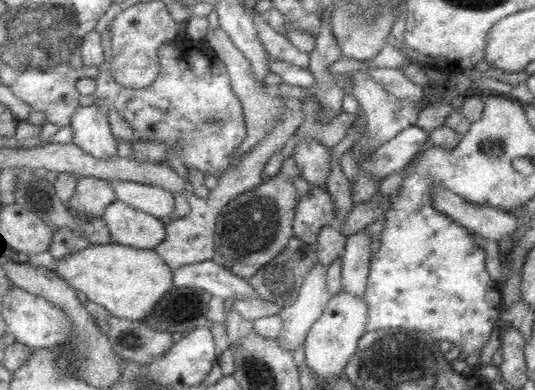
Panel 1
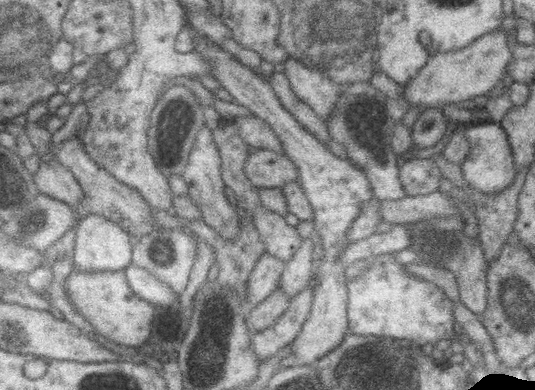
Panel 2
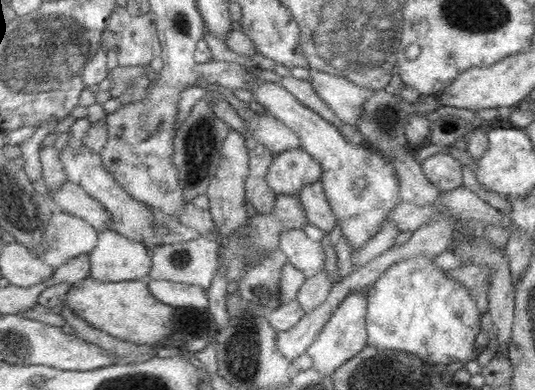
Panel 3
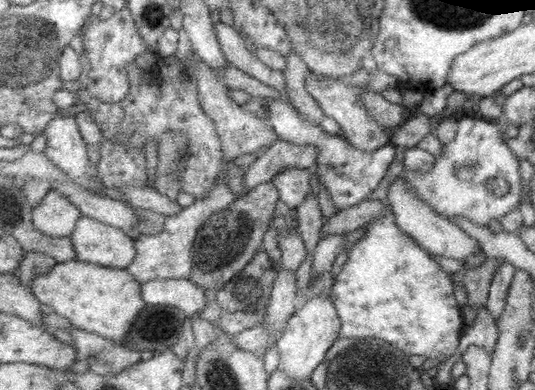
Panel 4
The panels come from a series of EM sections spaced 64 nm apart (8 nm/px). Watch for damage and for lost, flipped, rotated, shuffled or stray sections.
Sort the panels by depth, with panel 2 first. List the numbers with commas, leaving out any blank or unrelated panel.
2, 3, 4, 1

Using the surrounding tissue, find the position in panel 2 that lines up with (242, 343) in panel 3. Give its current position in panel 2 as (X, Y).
(209, 351)

